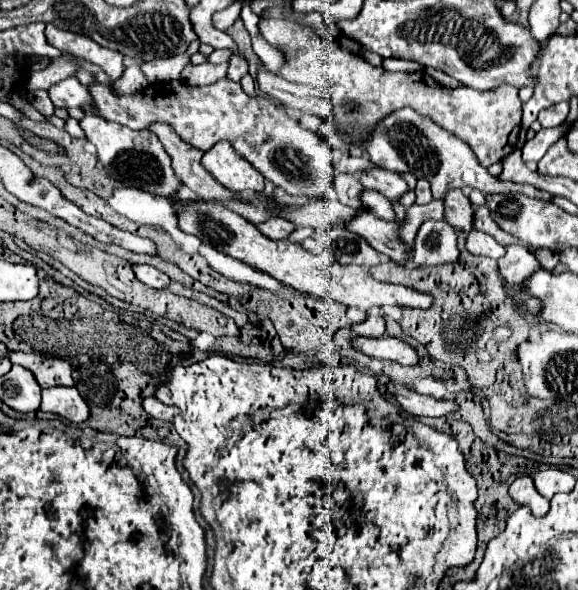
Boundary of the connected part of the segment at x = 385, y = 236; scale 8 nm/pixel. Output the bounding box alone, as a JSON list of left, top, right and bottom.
[342,211,412,263]

